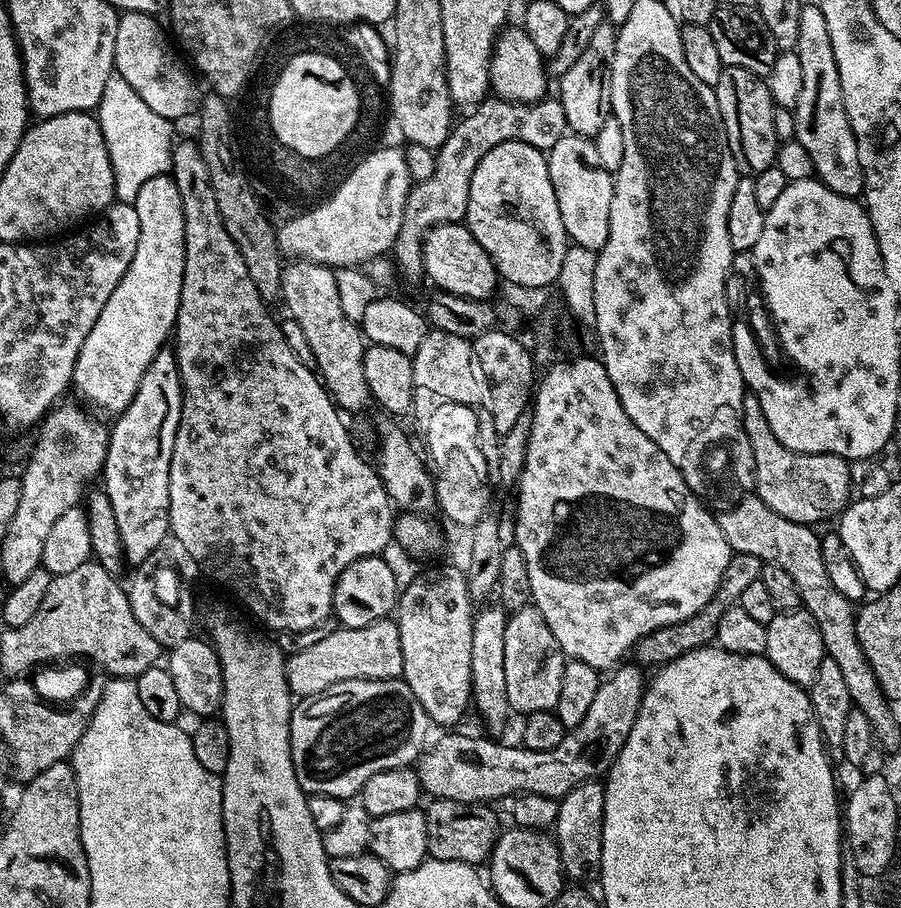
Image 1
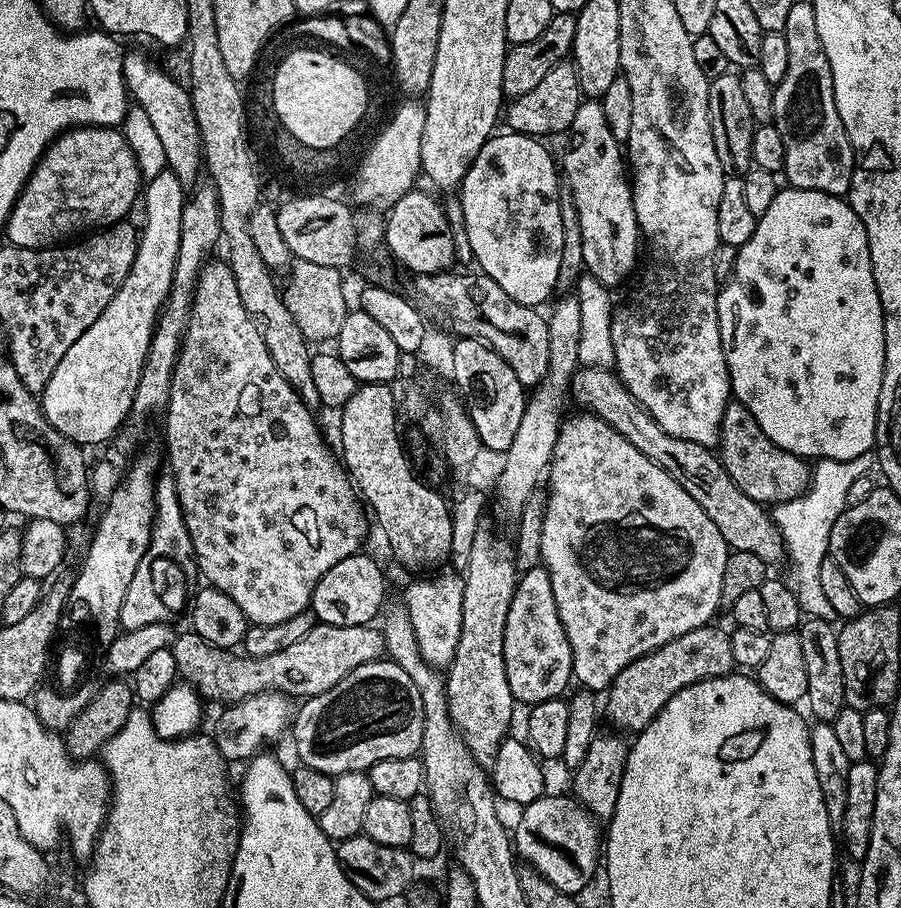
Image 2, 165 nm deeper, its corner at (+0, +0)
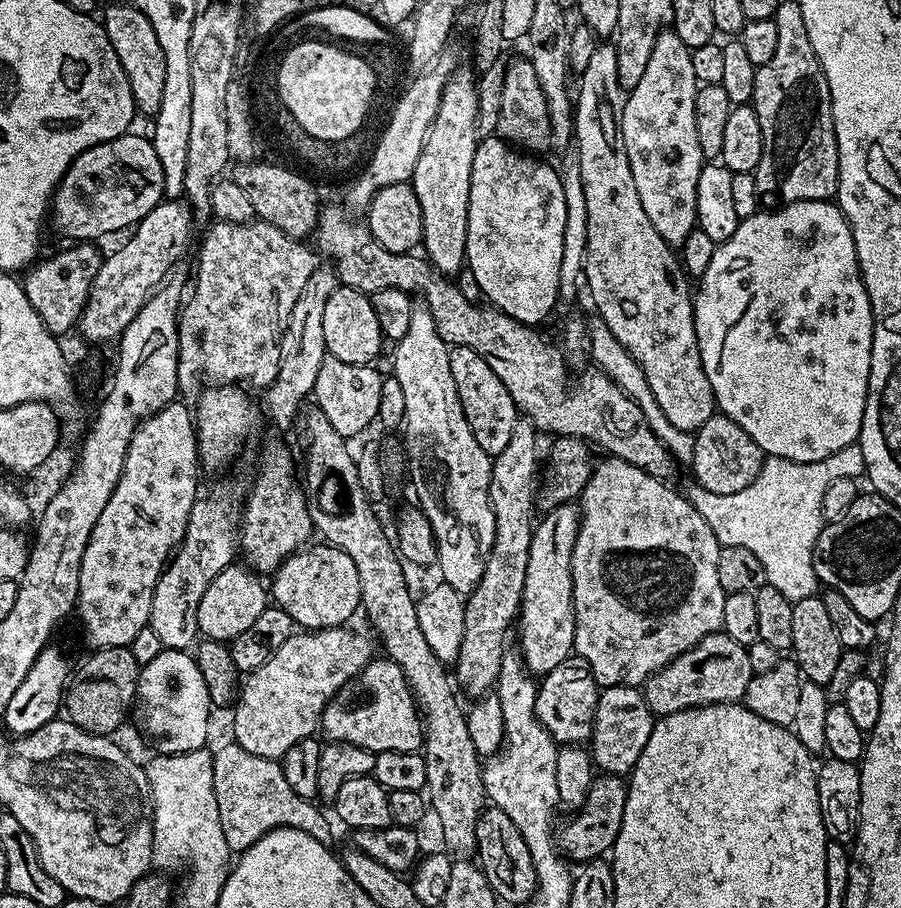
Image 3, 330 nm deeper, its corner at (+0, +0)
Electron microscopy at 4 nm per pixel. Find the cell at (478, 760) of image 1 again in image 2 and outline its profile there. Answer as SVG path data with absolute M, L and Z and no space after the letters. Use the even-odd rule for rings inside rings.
M705 626L695 628L670 642L666 642L661 648L655 648L653 652L647 652L639 656L626 670L622 670L614 678L614 682L606 690L608 696L608 708L606 704L606 716L617 724L617 729L639 734L686 686L694 682L702 682L710 678L727 676L736 668L734 653L730 650L730 635L720 628Z

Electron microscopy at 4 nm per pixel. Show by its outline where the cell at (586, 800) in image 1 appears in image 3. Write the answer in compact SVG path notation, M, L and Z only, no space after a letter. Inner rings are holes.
M635 685L603 689L598 695L590 739L595 767L611 775L627 775L641 757L653 733L655 721L656 717L649 710L643 693Z

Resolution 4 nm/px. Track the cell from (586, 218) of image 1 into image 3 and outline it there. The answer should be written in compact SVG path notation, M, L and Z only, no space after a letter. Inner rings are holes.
M608 42L597 43L594 55L590 58L590 62L586 65L586 70L579 73L578 90L574 92L574 152L579 160L579 172L581 174L582 186L586 196L586 248L584 256L584 267L582 280L586 285L588 283L588 292L592 295L592 300L596 303L599 319L604 321L614 338L618 340L625 350L634 358L634 362L640 364L645 372L646 380L653 390L653 394L658 400L658 406L662 408L666 417L680 431L688 431L696 433L700 427L709 420L710 417L717 415L716 399L714 398L714 390L710 386L710 378L706 378L704 367L702 366L702 358L698 350L698 342L696 341L696 331L694 330L694 318L692 317L692 301L694 299L694 288L690 283L690 277L684 270L683 263L674 251L673 245L666 243L662 238L662 234L658 234L658 230L654 230L654 225L650 223L650 218L646 218L646 210L642 210L642 202L638 199L638 186L634 186L634 174L630 170L630 158L626 154L626 146L622 142L622 130L620 129L620 112L624 108L626 99L626 89L618 82L618 58L616 57L615 47Z

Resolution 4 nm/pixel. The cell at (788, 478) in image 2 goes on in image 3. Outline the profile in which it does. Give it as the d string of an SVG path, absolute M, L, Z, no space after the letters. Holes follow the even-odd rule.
M717 414L710 417L694 435L696 441L690 469L696 475L695 483L699 487L705 488L710 494L738 494L738 490L746 490L746 486L758 478L766 454L758 442L754 442L754 438L750 438L750 434L738 426L738 422Z

